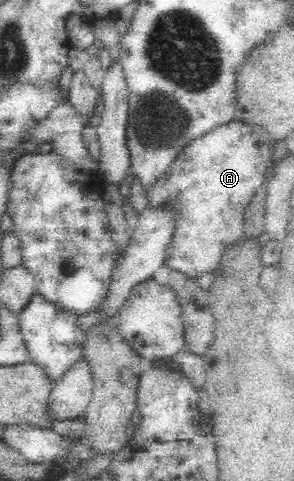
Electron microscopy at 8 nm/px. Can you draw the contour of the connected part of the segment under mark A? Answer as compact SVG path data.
M231 119L183 143L167 171L144 187L147 209L163 208L173 216L174 231L165 249L165 267L194 280L219 267L224 251L241 240L244 211L265 181L272 144L261 125Z

